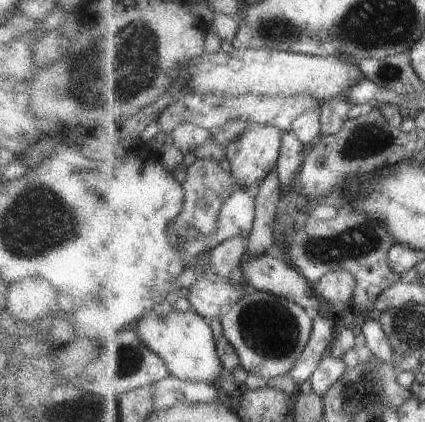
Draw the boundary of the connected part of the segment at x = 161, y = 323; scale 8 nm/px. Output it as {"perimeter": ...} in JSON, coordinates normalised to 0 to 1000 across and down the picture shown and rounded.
{"perimeter":[[[449,732],[442,737],[402,737],[391,746],[367,746],[351,739],[329,765],[320,770],[325,794],[334,808],[372,836],[395,865],[402,889],[419,898],[461,903],[461,908],[489,908],[534,891],[527,865],[511,841],[511,801],[494,775],[494,765]]]}

